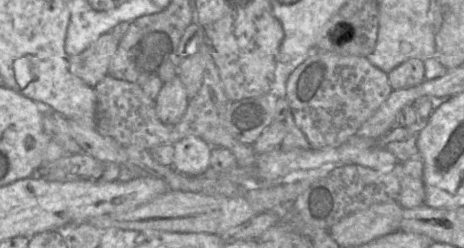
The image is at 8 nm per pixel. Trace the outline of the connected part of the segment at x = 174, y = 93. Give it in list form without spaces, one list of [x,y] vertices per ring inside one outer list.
[[[176,75],[171,81],[164,83],[156,103],[156,114],[164,124],[177,124],[185,114],[189,98],[180,77]]]

